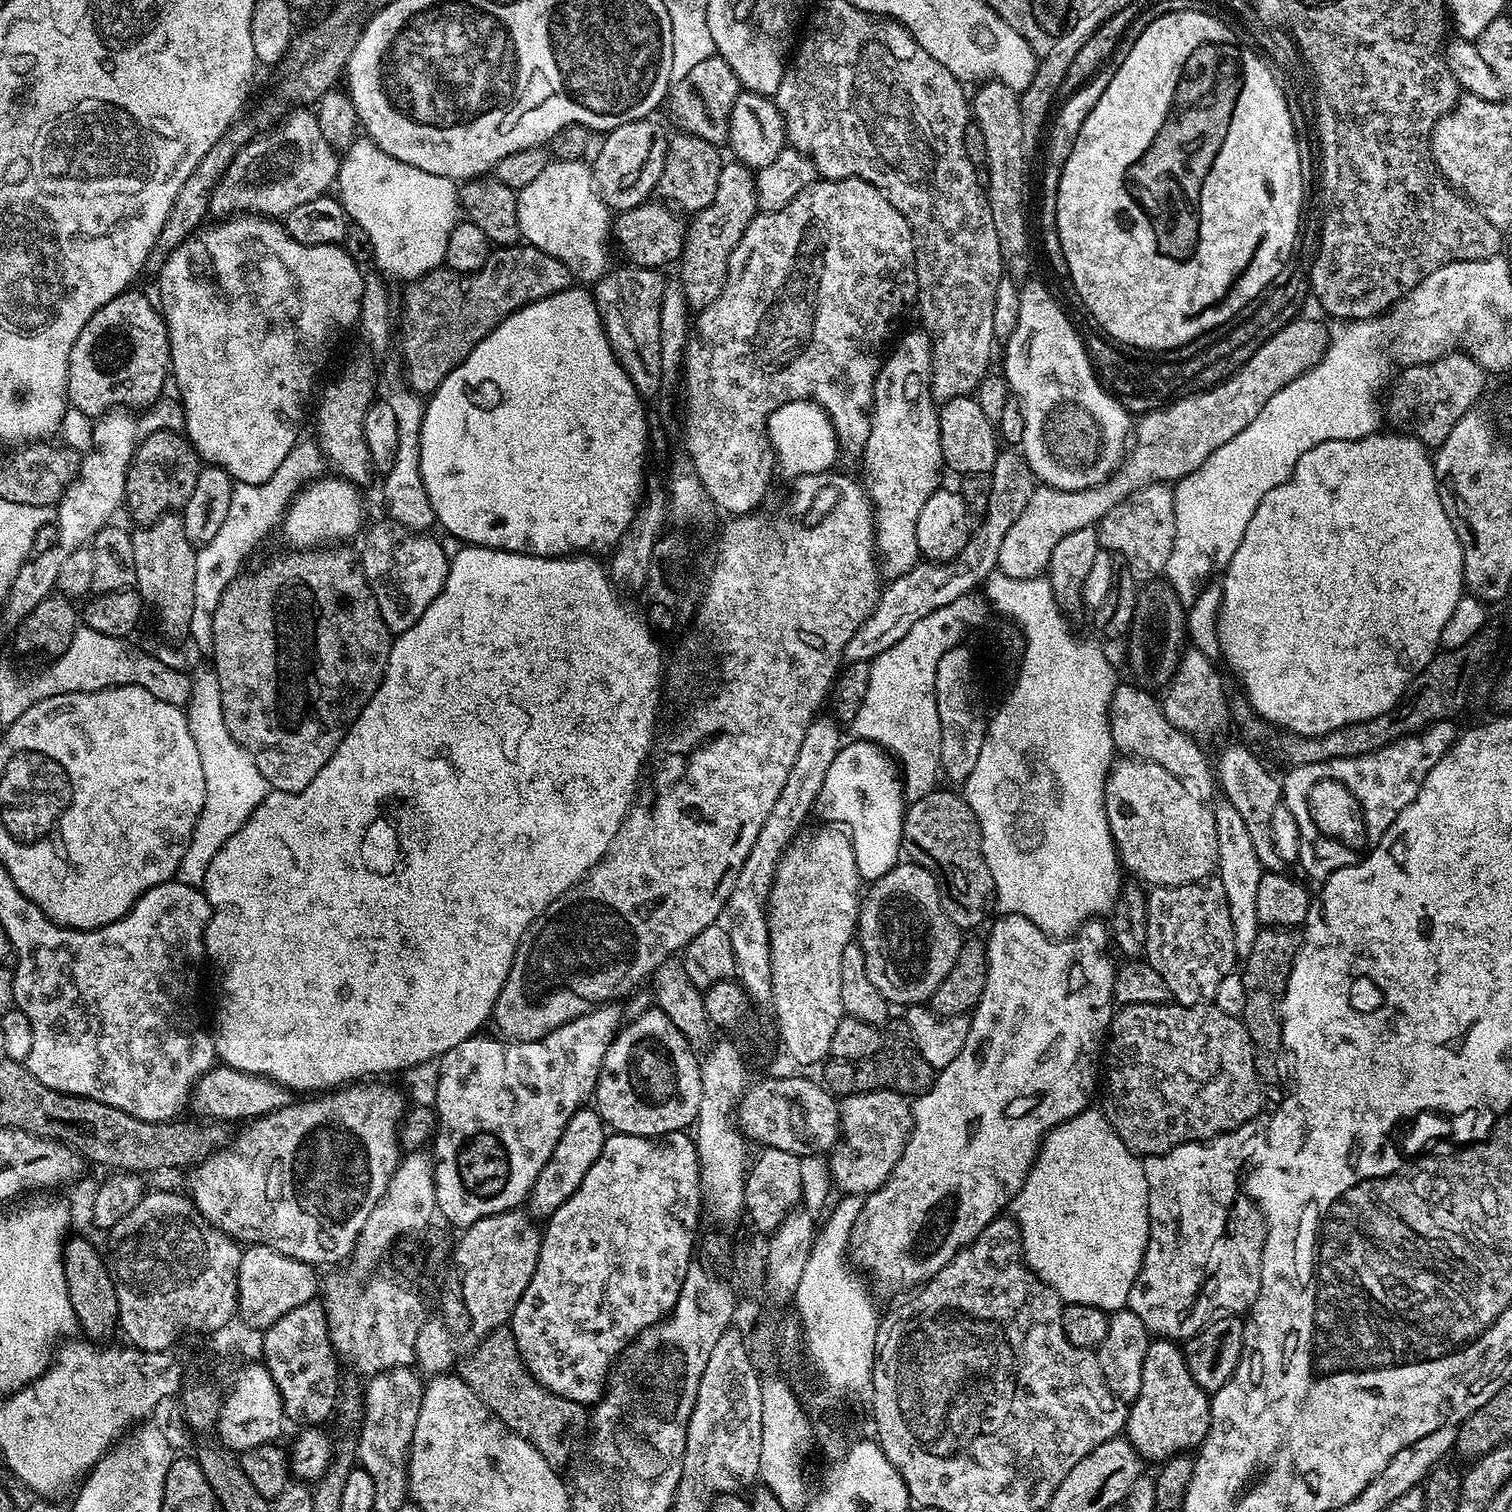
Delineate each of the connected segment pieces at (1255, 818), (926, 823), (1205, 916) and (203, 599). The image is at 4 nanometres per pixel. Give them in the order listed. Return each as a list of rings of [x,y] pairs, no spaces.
[[[1240,742],[1235,743],[1220,756],[1218,786],[1224,790],[1223,799],[1232,804],[1234,810],[1238,810],[1238,814],[1242,814],[1242,822],[1246,822],[1246,830],[1250,830],[1250,842],[1254,842],[1254,850],[1258,854],[1261,865],[1268,870],[1279,869],[1282,861],[1272,841],[1272,815],[1282,802],[1281,781],[1275,780],[1268,773],[1267,766],[1259,760],[1261,757],[1251,747]]]
[[[937,790],[908,804],[904,814],[902,852],[911,863],[934,874],[940,885],[942,910],[957,928],[976,928],[980,920],[989,919],[988,907],[991,909],[994,904],[992,879],[984,866],[976,819],[963,795]]]
[[[1211,879],[1208,886],[1203,883],[1184,884],[1182,887],[1153,887],[1147,893],[1147,938],[1144,960],[1161,974],[1173,1001],[1182,1005],[1209,1003],[1216,997],[1219,984],[1227,974],[1235,971],[1238,964],[1236,939],[1226,902],[1225,891],[1219,879]]]
[[[304,438],[290,450],[290,454],[282,460],[282,465],[266,482],[233,483],[230,508],[221,529],[214,534],[213,541],[197,549],[195,556],[194,614],[191,615],[188,636],[204,652],[212,649],[213,614],[226,586],[239,575],[240,562],[263,540],[268,531],[281,523],[292,497],[300,488],[319,479],[325,468],[326,461],[319,445],[313,439]]]

